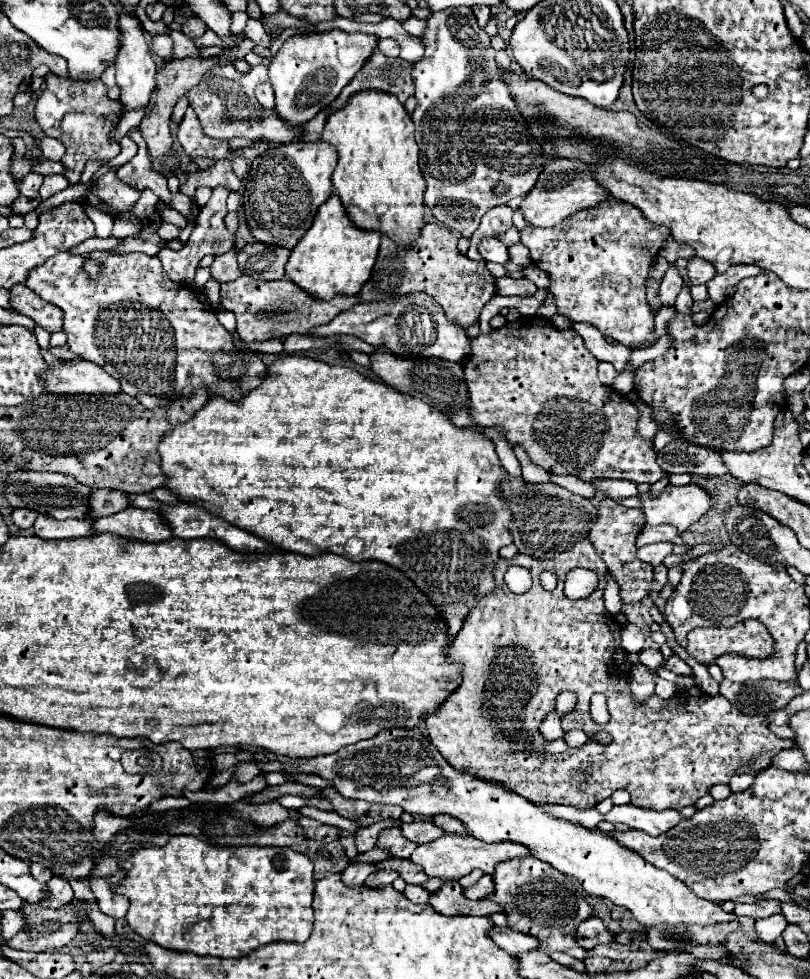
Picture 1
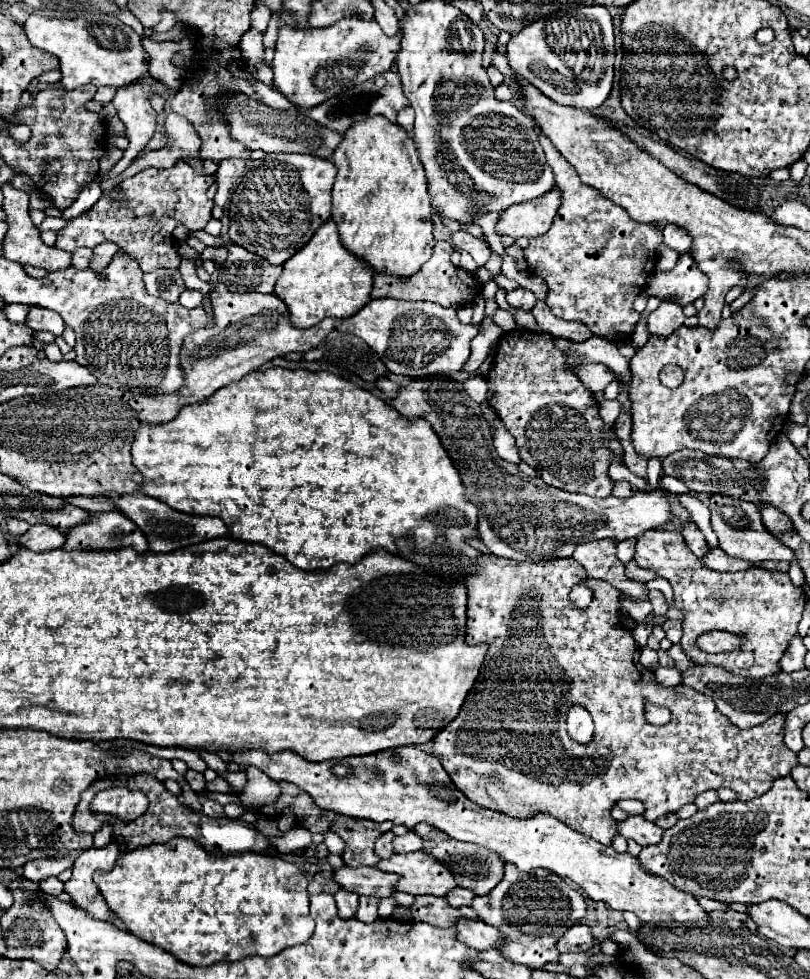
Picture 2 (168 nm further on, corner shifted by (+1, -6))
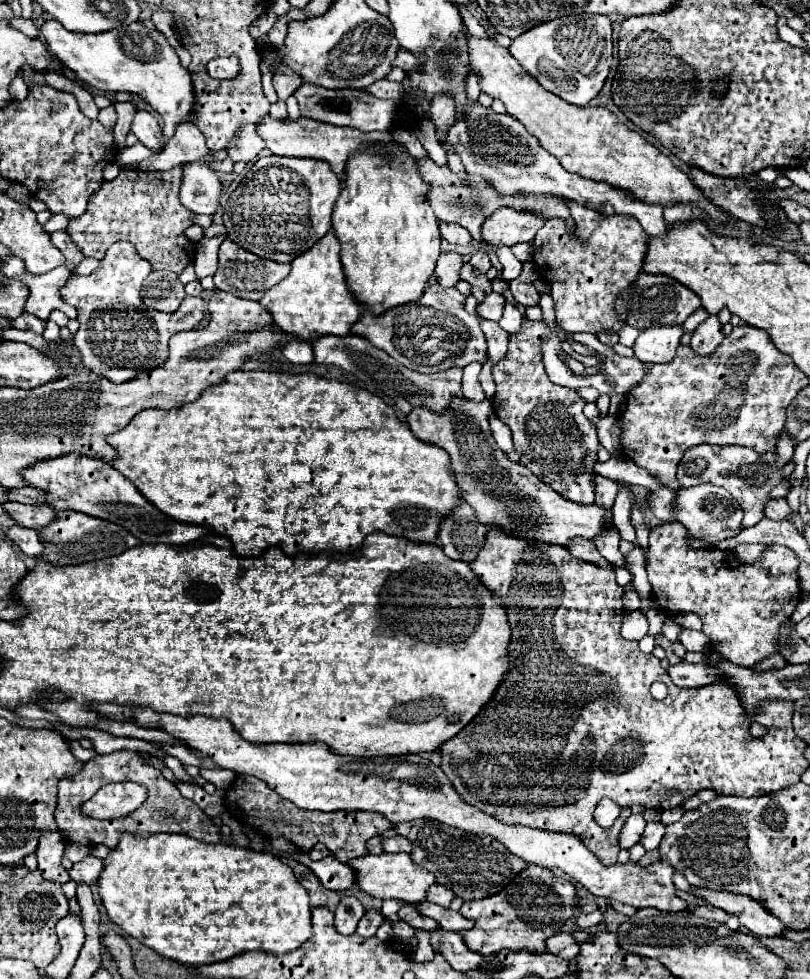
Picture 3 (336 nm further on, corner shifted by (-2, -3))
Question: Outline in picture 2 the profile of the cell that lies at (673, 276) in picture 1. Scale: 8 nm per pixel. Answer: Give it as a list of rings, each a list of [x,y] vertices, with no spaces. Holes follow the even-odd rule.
[[[660,302],[660,306],[646,318],[646,328],[650,336],[656,338],[668,338],[670,334],[674,334],[674,330],[678,326],[682,326],[684,322],[684,314],[682,314],[682,306],[678,306],[676,302]]]

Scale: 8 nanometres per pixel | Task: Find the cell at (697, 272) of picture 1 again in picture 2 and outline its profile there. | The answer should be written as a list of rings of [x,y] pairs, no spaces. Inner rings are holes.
[[[682,254],[672,270],[668,272],[656,270],[646,280],[644,294],[648,298],[654,296],[660,302],[674,300],[680,306],[686,306],[702,298],[706,294],[706,286],[708,286],[706,276],[698,270],[694,258],[690,258],[690,254]]]

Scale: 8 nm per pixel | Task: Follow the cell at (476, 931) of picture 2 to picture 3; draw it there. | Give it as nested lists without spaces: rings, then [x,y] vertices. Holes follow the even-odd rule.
[[[429,901],[417,903],[417,909],[421,909],[425,917],[435,919],[439,923],[439,927],[443,927],[445,931],[451,931],[451,933],[463,933],[463,931],[475,927],[475,921],[463,917],[461,913],[451,911],[451,909],[445,909],[441,905],[433,905]]]

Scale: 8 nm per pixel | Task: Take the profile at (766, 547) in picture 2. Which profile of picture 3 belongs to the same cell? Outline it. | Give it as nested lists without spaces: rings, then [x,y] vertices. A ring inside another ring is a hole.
[[[697,485],[691,489],[681,489],[677,495],[677,521],[689,529],[689,539],[697,537],[711,545],[717,545],[721,539],[735,537],[741,531],[743,509],[737,499],[733,499],[723,487],[715,485]]]

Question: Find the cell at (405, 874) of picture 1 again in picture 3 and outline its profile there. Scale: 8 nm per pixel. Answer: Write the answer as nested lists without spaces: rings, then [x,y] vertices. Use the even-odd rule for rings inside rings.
[[[285,853],[285,855],[305,863],[319,877],[323,887],[327,887],[327,889],[345,891],[345,889],[351,889],[357,883],[357,875],[355,875],[353,867],[333,859],[333,855],[329,855],[329,857],[321,859],[321,861],[311,861],[309,855],[305,855],[305,853],[293,853],[293,855]]]

